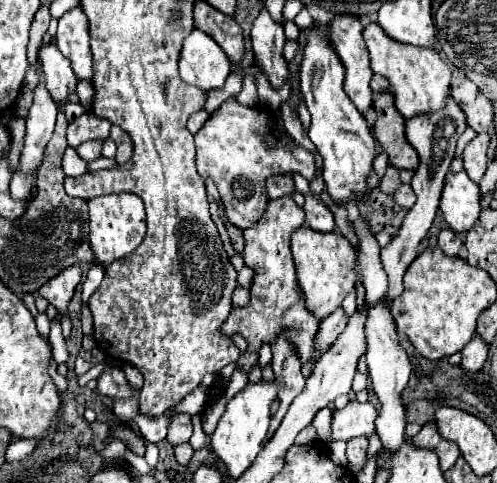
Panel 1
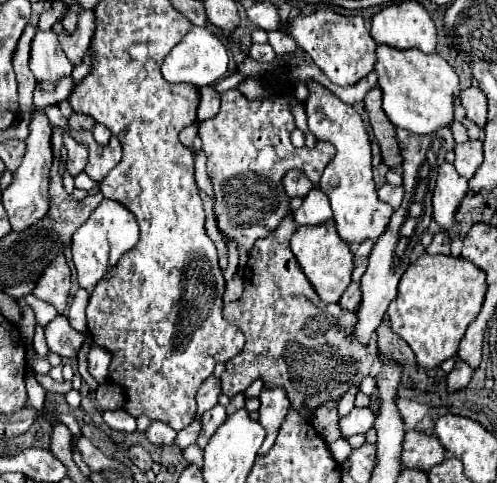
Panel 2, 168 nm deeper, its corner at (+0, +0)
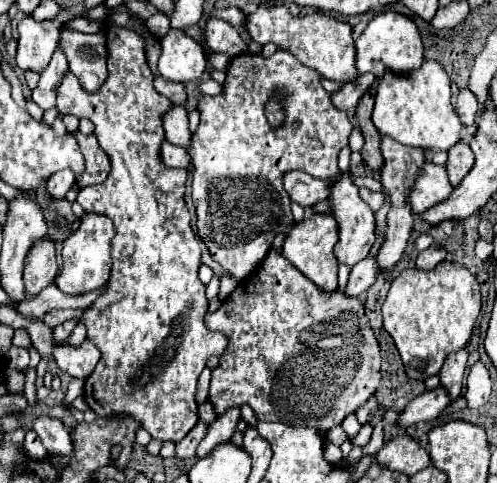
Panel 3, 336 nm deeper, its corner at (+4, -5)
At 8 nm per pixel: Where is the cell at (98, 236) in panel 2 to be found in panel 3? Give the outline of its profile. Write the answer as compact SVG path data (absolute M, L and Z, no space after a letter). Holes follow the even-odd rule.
M83 214L81 226L63 242L63 268L55 284L65 294L83 294L105 286L111 274L111 240L115 238L115 224L103 214Z

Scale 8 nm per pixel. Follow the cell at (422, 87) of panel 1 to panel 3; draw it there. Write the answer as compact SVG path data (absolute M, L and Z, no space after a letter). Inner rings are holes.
M425 60L421 68L409 74L395 74L387 70L379 78L373 124L383 136L391 136L393 140L429 148L429 150L449 150L461 138L461 120L451 106L451 78L445 68L435 60Z

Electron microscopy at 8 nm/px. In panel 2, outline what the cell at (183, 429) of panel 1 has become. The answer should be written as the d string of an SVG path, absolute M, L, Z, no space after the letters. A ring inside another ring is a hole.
M193 421L193 423L191 423L191 425L187 425L183 431L179 431L179 433L177 433L175 445L177 445L179 449L187 449L191 443L195 443L195 441L197 441L199 433L201 433L201 421Z

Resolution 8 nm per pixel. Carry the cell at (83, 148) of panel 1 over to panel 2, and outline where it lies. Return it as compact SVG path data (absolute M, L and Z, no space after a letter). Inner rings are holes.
M67 132L63 133L63 143L67 145L67 151L69 151L65 169L69 171L71 177L77 177L77 175L83 171L85 163L87 163L87 147L85 147L83 143L73 141L73 139L67 135Z

